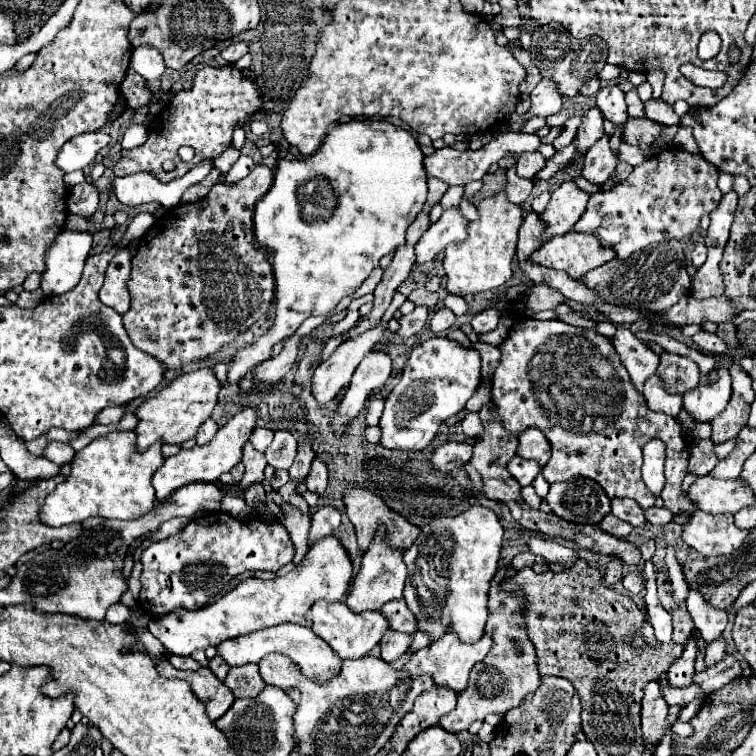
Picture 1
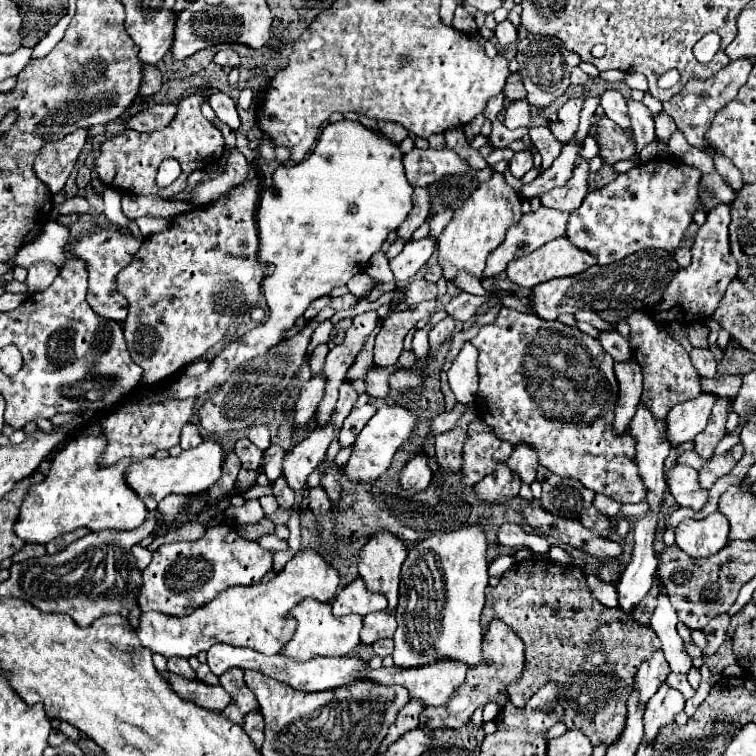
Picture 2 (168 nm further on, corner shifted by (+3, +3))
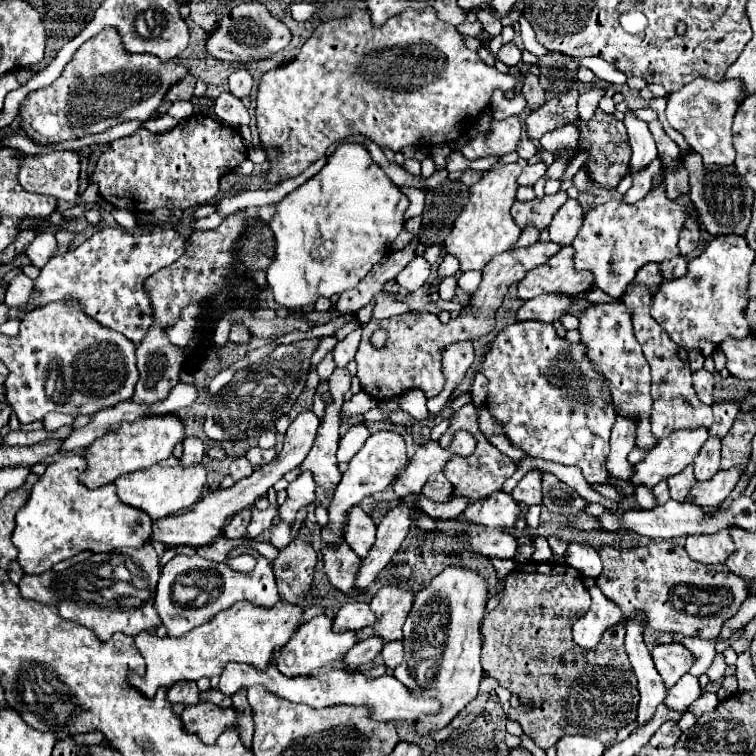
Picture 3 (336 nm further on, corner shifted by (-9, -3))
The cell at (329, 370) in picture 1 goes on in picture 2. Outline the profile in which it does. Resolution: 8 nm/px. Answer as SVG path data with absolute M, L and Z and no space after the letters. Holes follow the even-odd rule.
M322 373L310 377L302 385L300 397L294 403L294 423L296 423L296 427L304 427L306 421L316 413L322 397L324 397L324 385L326 385L326 377Z

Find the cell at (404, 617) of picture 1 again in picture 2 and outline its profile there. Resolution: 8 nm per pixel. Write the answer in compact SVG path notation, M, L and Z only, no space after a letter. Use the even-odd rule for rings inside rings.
M382 609L380 613L368 613L364 617L364 629L360 633L360 639L362 639L362 643L372 645L378 639L392 637L396 631L396 625L398 625L396 623L396 611Z

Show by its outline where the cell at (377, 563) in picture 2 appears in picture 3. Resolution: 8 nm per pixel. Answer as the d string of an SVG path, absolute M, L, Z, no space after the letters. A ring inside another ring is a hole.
M386 585L380 589L380 593L374 595L370 607L376 615L376 623L372 625L372 633L376 637L382 637L384 641L398 641L402 639L402 625L412 609L414 593L404 587Z

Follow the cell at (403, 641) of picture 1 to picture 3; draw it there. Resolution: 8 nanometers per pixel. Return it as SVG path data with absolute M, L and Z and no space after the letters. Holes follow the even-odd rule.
M396 641L396 643L386 643L384 649L382 649L382 659L384 659L384 665L394 669L402 663L402 653L404 653L404 647L402 647L402 641Z

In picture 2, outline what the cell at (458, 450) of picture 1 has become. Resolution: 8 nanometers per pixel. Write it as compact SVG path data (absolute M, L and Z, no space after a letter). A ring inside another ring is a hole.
M418 453L416 457L412 457L406 465L406 469L402 471L402 479L400 479L400 485L404 489L404 493L408 497L416 495L418 491L426 489L428 483L432 481L434 477L434 471L430 469L428 465L428 455L426 453Z

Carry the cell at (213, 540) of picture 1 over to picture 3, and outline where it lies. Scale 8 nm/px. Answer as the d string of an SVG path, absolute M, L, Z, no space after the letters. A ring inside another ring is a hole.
M240 545L228 553L228 557L238 555L252 555L256 559L256 567L250 573L238 573L230 569L226 563L214 563L200 555L176 555L172 561L168 561L162 567L158 589L156 589L156 611L162 619L162 625L166 625L170 637L182 637L192 627L198 627L200 623L208 623L216 613L232 607L238 601L250 601L258 607L274 607L278 601L276 581L270 567L270 561L264 559L256 549L248 545Z

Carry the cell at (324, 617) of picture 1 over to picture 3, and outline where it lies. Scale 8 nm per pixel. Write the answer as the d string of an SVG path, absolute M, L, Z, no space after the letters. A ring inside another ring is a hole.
M318 615L318 617L314 617L308 623L298 627L298 631L292 635L292 639L280 651L276 667L282 675L288 675L288 677L308 675L314 669L320 669L320 667L332 665L334 661L340 661L346 655L346 651L352 649L354 645L356 645L356 633L352 633L352 631L334 633L332 631L332 619L326 615Z

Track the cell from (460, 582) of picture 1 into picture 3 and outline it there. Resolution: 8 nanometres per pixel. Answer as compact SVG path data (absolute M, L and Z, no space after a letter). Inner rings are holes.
M450 565L414 599L414 607L404 623L404 661L392 675L408 685L412 695L440 701L436 715L424 715L416 723L416 735L420 737L446 727L478 695L482 681L480 619L486 613L486 595L486 581L478 573Z

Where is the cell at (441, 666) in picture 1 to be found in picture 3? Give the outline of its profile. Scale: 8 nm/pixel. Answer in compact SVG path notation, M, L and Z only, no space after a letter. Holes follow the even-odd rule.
M228 663L220 675L220 691L224 695L234 695L240 689L248 689L254 685L262 685L268 689L268 693L294 701L294 703L306 703L310 707L332 707L332 705L356 705L356 707L368 707L372 719L376 721L418 721L422 715L436 713L440 709L440 703L436 699L424 699L414 697L398 679L392 675L382 675L378 679L366 679L362 671L348 673L344 669L326 669L316 675L304 675L304 677L286 677L282 675L274 665L266 669L254 669L252 665L244 663Z

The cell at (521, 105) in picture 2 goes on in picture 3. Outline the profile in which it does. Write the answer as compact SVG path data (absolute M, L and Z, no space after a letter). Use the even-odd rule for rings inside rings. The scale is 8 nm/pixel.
M508 117L502 121L492 119L490 121L490 133L488 135L476 135L462 147L462 155L466 159L480 159L488 155L502 157L516 149L518 141L522 139L522 123L520 119Z

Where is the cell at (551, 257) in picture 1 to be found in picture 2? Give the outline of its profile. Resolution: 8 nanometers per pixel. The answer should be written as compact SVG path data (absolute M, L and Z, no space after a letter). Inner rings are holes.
M558 237L548 245L532 251L530 255L508 263L508 279L520 287L536 287L556 277L570 277L586 271L596 263L592 253L576 249L568 237Z

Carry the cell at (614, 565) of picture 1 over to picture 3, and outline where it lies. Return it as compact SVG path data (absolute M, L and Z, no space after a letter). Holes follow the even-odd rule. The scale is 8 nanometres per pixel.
M596 585L590 589L590 597L592 605L588 613L582 615L572 627L572 639L582 649L594 649L602 633L620 621L620 609L610 603Z

